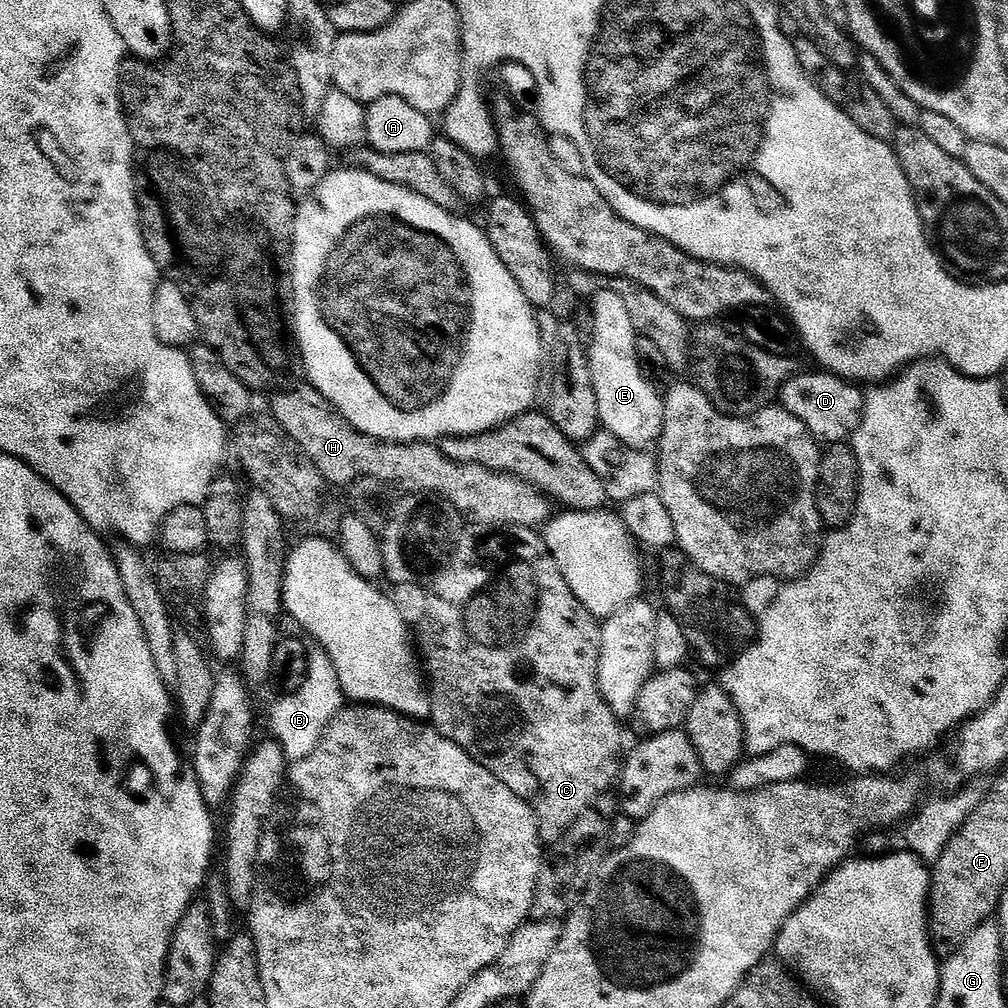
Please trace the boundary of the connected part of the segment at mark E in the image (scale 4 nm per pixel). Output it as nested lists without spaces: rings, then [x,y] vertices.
[[[610,291],[596,293],[591,297],[592,304],[592,344],[587,345],[588,365],[592,371],[594,394],[598,398],[598,414],[603,431],[614,434],[627,447],[647,449],[647,444],[655,445],[664,429],[664,398],[661,389],[646,379],[638,366],[636,353],[637,330],[630,322],[630,314],[618,294]]]

